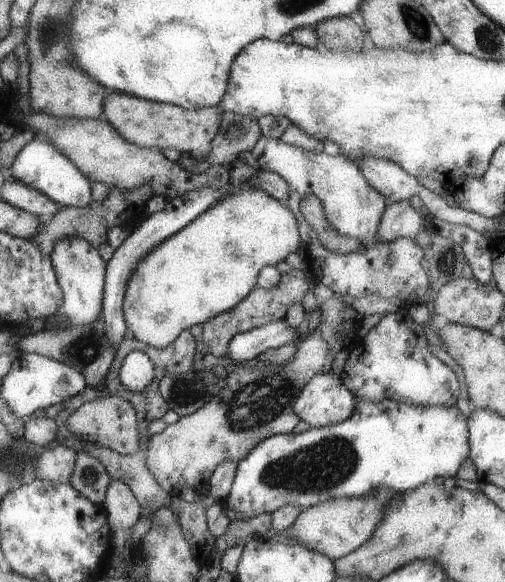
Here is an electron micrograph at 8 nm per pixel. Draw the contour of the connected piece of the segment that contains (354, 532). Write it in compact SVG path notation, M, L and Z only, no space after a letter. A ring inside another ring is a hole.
M376 490L372 496L366 498L340 498L312 506L298 514L296 521L286 529L286 538L292 538L300 542L300 546L318 552L332 561L340 559L359 548L375 532L376 524L384 516L382 508L386 508L393 494L392 490Z

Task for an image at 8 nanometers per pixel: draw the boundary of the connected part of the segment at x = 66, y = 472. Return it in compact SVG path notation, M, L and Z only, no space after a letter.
M59 443L47 448L38 460L38 478L70 483L76 471L78 454L74 448Z

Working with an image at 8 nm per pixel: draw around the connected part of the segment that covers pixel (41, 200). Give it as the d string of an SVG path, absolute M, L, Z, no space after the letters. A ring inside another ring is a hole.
M10 179L4 184L3 200L8 200L17 208L26 210L26 212L38 216L43 221L58 217L63 210L58 202L49 198L46 194L42 194L42 192L30 188L30 186L26 186L18 180Z

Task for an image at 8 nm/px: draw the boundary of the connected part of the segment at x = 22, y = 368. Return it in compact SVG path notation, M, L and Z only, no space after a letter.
M37 353L17 356L11 371L3 380L1 396L10 404L12 412L24 419L26 416L32 416L37 410L48 409L55 404L64 404L88 389L88 380L82 368Z

